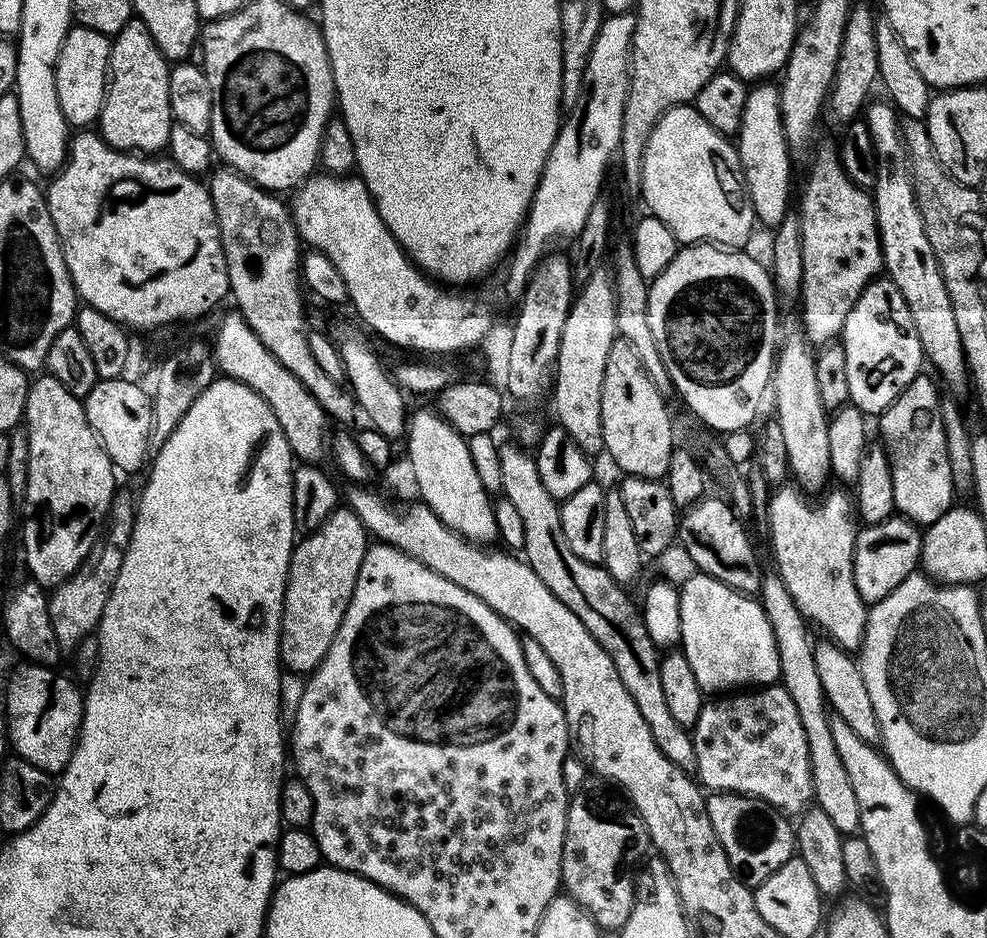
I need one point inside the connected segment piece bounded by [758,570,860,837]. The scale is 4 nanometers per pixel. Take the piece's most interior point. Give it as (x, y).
(831, 788)

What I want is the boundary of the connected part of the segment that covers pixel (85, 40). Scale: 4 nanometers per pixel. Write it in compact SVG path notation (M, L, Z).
M79 26L69 28L62 42L62 50L58 54L56 63L58 106L62 106L62 114L68 119L69 125L77 129L87 129L100 119L100 111L104 105L104 93L110 79L108 75L109 51L109 37L104 36L98 30Z

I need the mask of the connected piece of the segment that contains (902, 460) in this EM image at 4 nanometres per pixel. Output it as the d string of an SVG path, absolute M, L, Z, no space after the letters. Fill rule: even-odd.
M915 376L910 386L906 386L900 397L879 417L879 439L888 454L890 474L894 478L896 512L918 526L934 523L954 504L948 479L946 434L942 430L940 413L942 396L936 393L937 381L929 376Z

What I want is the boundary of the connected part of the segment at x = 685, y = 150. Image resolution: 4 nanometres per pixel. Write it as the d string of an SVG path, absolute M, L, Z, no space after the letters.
M692 106L671 108L668 112L665 112L664 117L656 124L656 128L650 134L650 142L646 146L640 191L642 193L642 200L648 203L647 211L662 222L666 222L666 226L670 226L670 230L674 234L674 238L677 242L684 246L707 242L709 244L723 246L729 250L740 250L745 247L744 243L751 238L752 227L757 227L758 224L756 215L752 209L752 203L748 197L748 191L744 185L744 171L740 165L740 156L736 153L735 143L718 130L714 130L714 126L710 126L710 122L706 122L706 118L702 118L702 114L698 114L695 107Z

